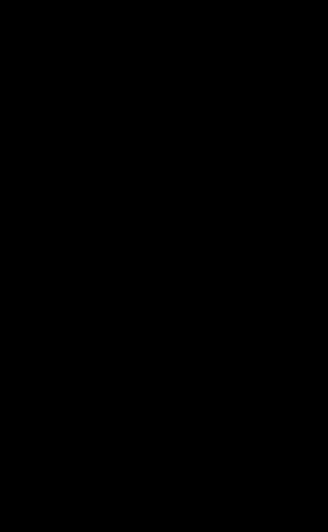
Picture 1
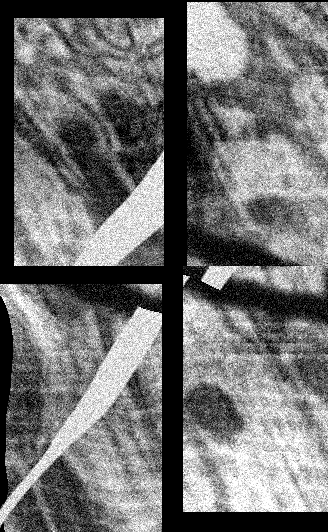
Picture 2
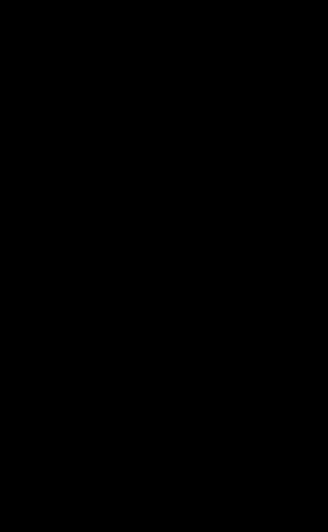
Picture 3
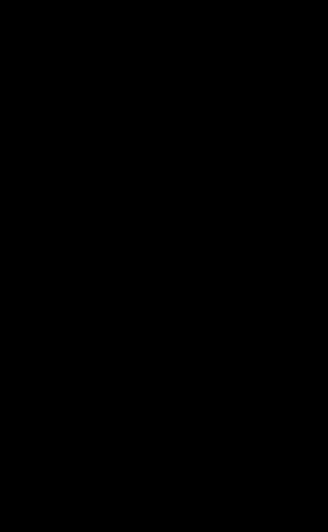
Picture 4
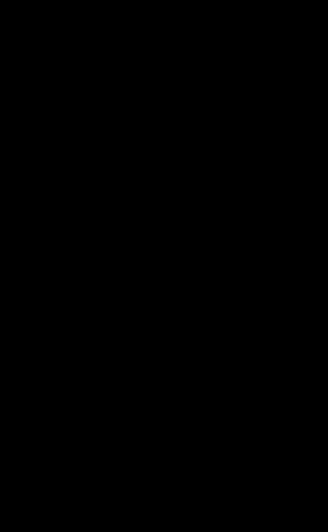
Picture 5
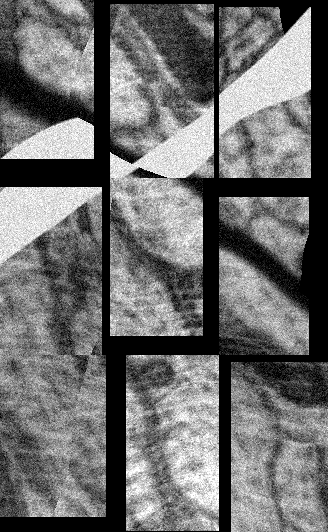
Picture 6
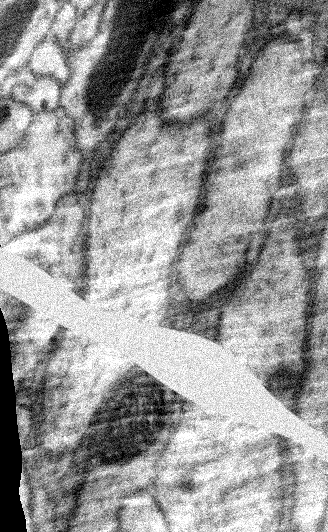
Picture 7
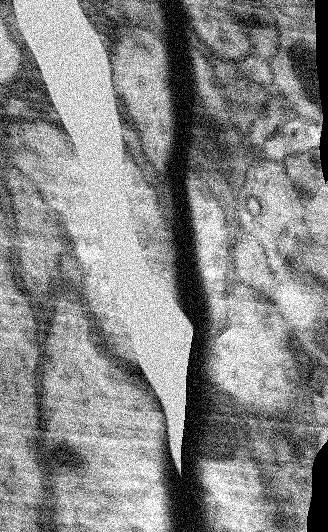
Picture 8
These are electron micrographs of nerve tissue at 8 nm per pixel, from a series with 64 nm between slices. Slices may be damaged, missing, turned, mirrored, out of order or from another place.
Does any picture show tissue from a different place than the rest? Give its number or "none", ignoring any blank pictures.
none

